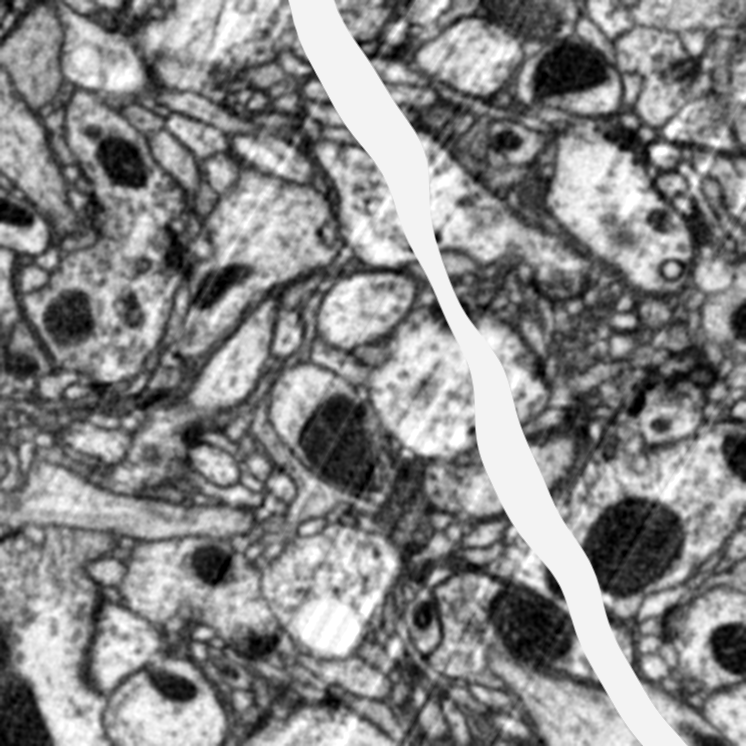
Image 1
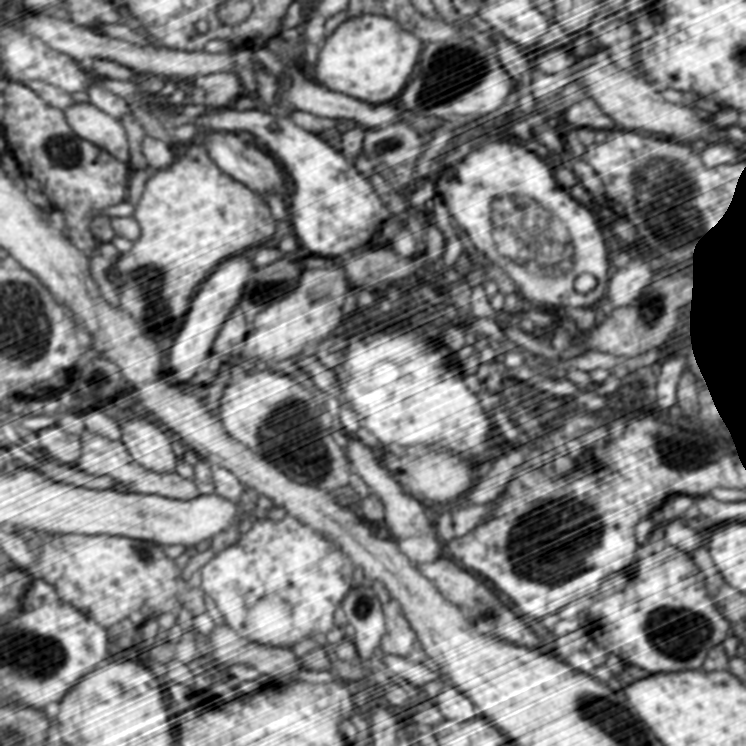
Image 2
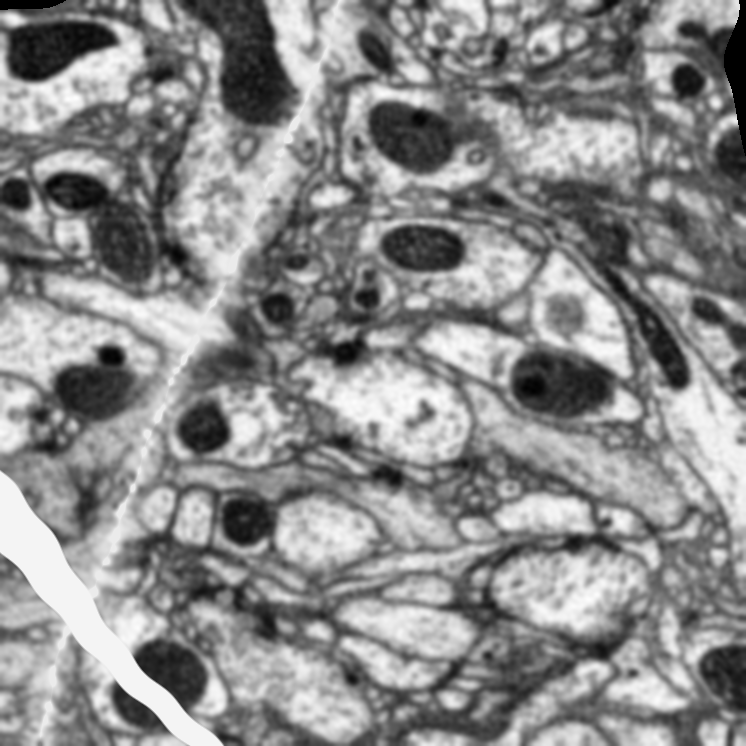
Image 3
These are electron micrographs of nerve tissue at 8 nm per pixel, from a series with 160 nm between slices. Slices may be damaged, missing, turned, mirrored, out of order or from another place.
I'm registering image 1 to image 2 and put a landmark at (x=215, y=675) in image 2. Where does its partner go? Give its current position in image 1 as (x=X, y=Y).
(x=269, y=679)

